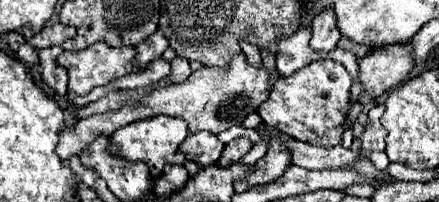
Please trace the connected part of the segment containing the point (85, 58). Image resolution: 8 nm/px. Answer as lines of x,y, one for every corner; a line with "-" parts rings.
96,42
90,48
78,50
78,52
62,52
56,62
58,66
68,70
68,88
76,94
76,96
86,96
88,92
92,92
98,86
106,86
112,80
118,80
120,76
126,76
130,72
138,72
140,66
136,66
132,60
136,56
136,48
134,46
122,46
122,48
112,48
104,42

